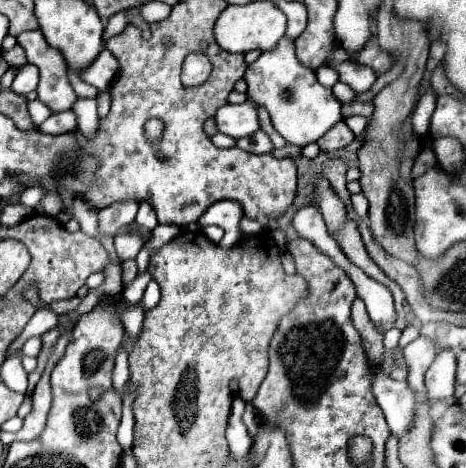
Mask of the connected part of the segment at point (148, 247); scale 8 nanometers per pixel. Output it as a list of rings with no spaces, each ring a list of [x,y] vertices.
[[[157,225],[152,231],[151,239],[144,244],[144,247],[135,258],[137,271],[139,271],[139,273],[147,271],[151,255],[157,251],[157,249],[160,249],[165,243],[168,243],[171,239],[177,237],[180,233],[181,228],[179,226]]]

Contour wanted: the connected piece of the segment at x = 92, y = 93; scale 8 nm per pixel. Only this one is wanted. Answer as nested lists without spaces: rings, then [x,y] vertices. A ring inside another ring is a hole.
[[[69,68],[67,74],[69,81],[71,81],[71,86],[75,89],[75,93],[77,93],[77,97],[81,97],[81,99],[85,99],[85,97],[97,97],[99,91],[93,85],[87,85],[85,81],[81,81],[81,77]]]

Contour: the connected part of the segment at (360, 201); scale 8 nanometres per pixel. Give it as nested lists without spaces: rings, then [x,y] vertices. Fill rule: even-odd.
[[[357,193],[357,195],[351,195],[351,203],[353,203],[355,213],[357,213],[361,219],[365,219],[365,217],[367,217],[367,199],[365,199],[361,193]]]

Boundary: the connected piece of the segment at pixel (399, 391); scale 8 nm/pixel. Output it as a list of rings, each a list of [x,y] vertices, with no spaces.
[[[375,365],[375,381],[373,393],[375,399],[387,419],[391,433],[401,439],[407,431],[411,431],[415,423],[415,407],[417,407],[417,393],[409,387],[407,381],[395,381],[381,373]]]

